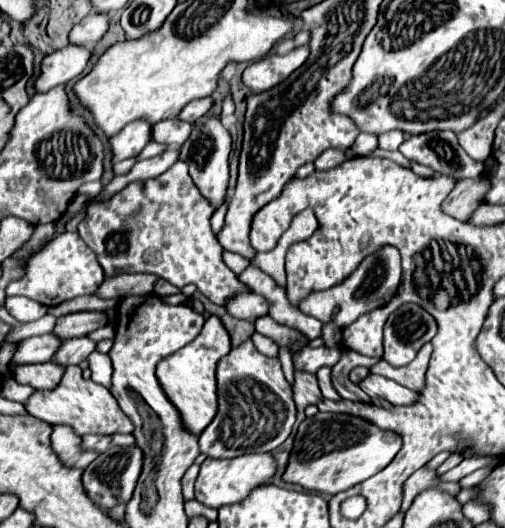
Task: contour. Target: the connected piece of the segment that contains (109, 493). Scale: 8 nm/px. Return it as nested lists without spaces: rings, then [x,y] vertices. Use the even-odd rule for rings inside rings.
[[[112,445],[108,451],[100,453],[100,457],[94,459],[86,467],[86,471],[82,475],[82,485],[84,485],[88,499],[94,505],[98,505],[102,511],[110,511],[116,505],[130,501],[136,481],[140,477],[140,471],[142,471],[142,449],[138,449],[136,445],[132,445],[132,447]]]

